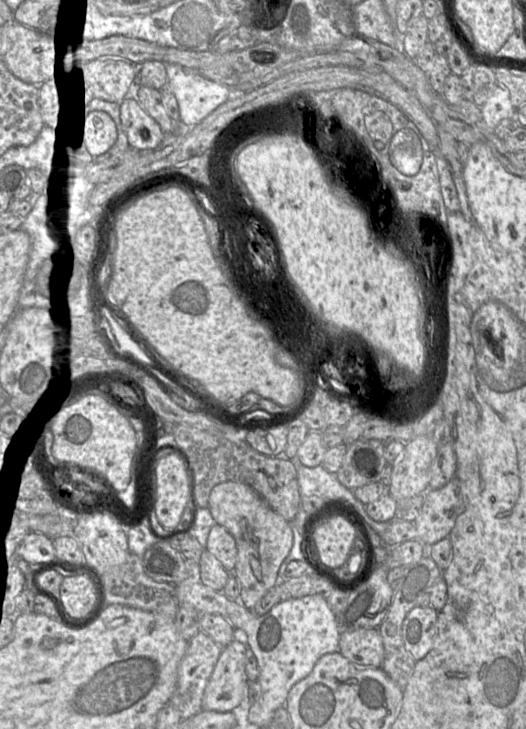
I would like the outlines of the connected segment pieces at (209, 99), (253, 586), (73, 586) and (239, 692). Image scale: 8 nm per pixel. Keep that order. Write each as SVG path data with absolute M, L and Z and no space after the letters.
M164 63L167 87L174 94L183 128L192 128L231 98L233 90L180 65Z
M226 481L214 486L209 494L207 508L215 523L227 529L235 540L237 560L231 574L240 584L239 601L247 609L253 609L279 583L279 568L294 542L292 524L243 482Z
M86 575L65 578L61 585L59 600L72 617L89 616L95 610L98 599L97 583Z
M236 640L222 649L206 686L202 709L231 712L243 698L248 698L247 650L247 644Z

